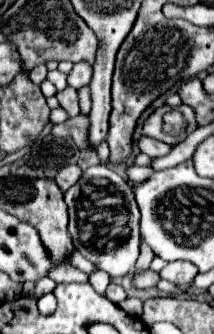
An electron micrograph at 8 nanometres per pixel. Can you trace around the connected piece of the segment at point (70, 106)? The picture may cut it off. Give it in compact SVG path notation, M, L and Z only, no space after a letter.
M66 87L64 91L56 93L58 101L60 101L60 107L70 115L70 117L76 117L80 113L80 105L78 105L78 93L74 87Z

